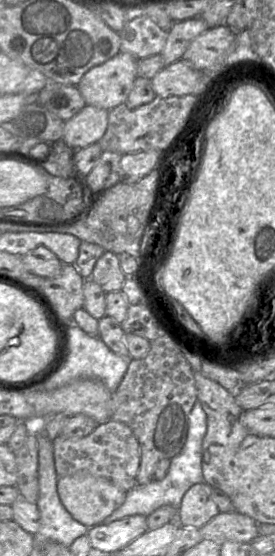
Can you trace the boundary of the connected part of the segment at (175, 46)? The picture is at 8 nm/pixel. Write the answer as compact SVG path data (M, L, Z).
M193 17L182 21L174 21L168 31L165 46L160 53L165 65L181 59L191 41L208 29L201 17Z

